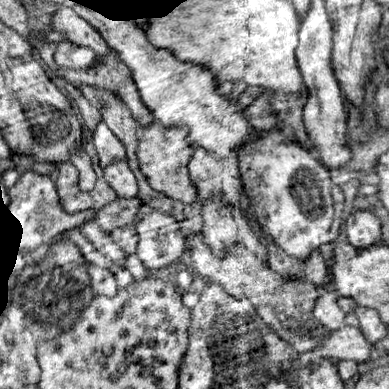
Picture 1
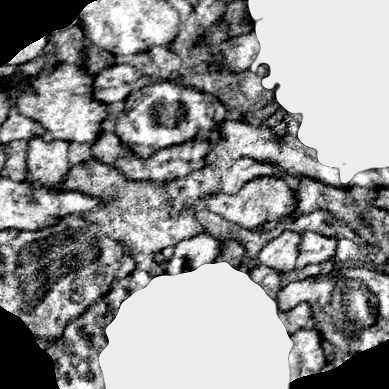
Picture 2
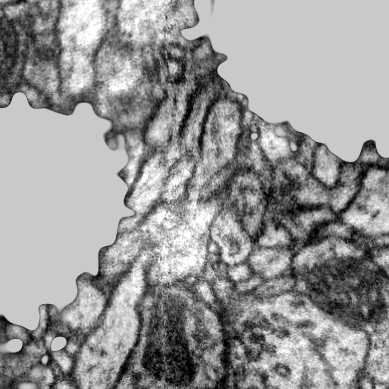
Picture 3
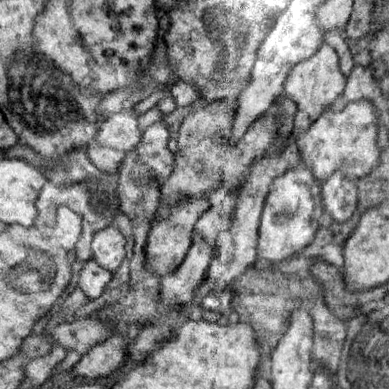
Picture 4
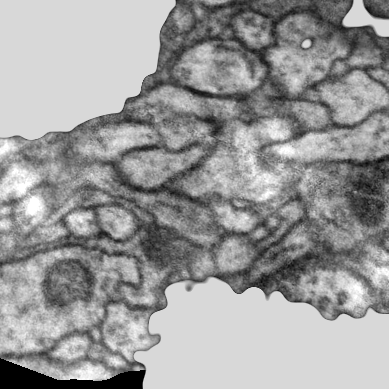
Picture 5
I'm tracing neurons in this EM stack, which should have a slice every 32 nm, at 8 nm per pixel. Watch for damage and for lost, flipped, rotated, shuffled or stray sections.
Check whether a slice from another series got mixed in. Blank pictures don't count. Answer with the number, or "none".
none

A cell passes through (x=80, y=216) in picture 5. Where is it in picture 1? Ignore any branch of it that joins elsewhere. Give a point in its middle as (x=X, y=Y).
(x=108, y=149)

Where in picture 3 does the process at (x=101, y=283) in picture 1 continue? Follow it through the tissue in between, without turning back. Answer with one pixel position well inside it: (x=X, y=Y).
(x=285, y=282)

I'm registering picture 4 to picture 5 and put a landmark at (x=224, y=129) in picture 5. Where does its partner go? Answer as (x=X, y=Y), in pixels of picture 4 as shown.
(x=235, y=186)

